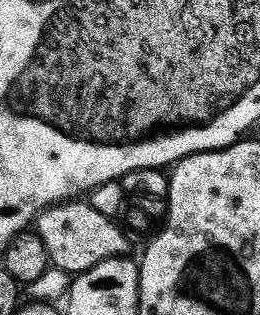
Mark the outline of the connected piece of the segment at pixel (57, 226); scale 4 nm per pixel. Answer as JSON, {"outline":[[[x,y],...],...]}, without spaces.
{"outline":[[[70,200],[49,206],[41,211],[35,219],[35,229],[40,239],[43,240],[44,247],[47,248],[50,263],[70,274],[78,274],[85,272],[107,257],[128,255],[131,252],[128,238],[115,223],[117,222],[110,217],[95,210],[88,201]]]}

